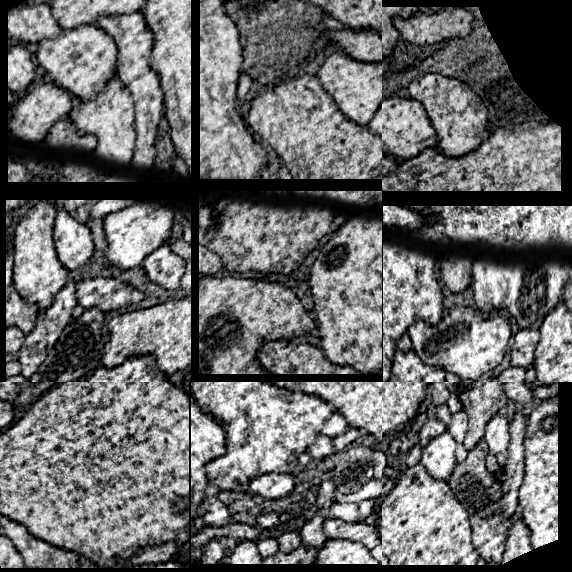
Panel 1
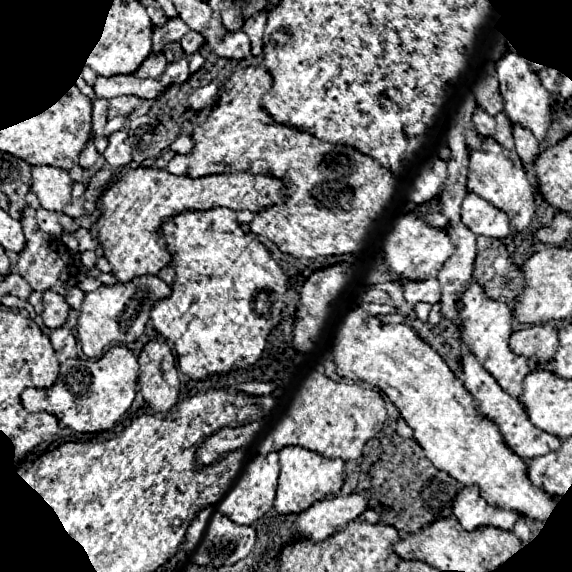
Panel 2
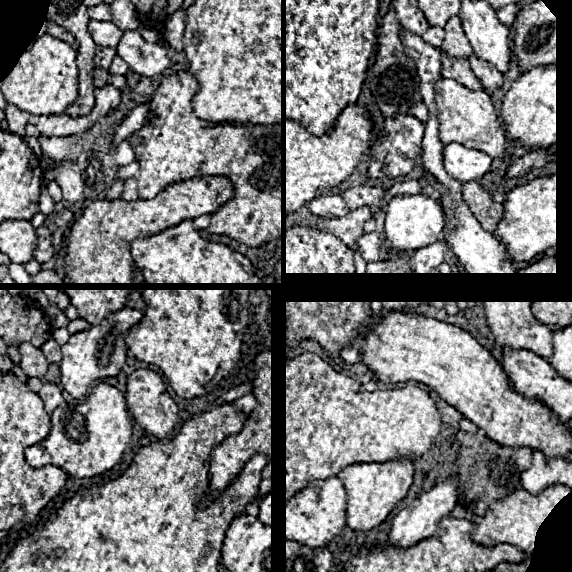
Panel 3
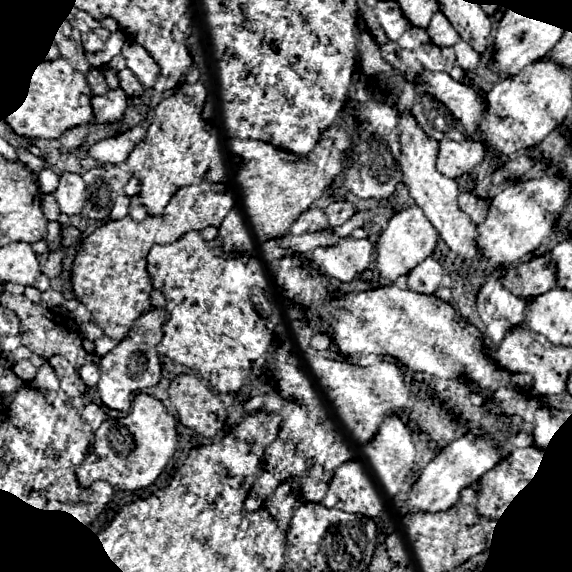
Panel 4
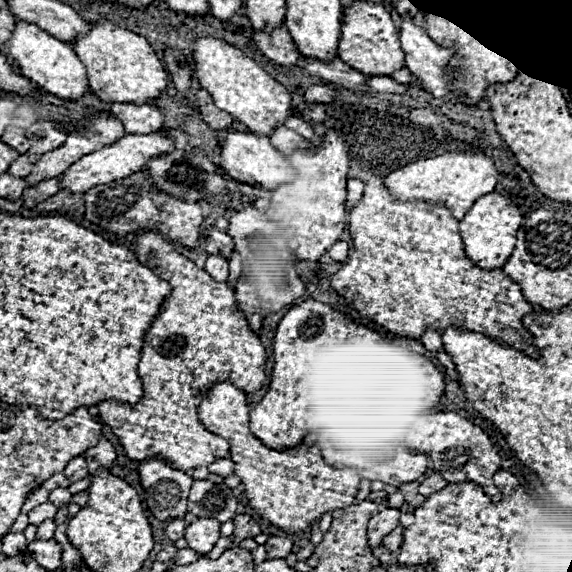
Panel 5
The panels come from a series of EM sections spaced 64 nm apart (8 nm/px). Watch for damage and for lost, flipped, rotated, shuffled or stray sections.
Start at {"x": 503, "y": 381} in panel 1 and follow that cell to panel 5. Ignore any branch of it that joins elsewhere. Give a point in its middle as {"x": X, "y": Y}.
{"x": 383, "y": 522}

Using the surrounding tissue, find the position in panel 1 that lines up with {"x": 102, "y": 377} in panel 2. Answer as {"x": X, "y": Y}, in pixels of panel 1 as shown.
{"x": 511, "y": 281}

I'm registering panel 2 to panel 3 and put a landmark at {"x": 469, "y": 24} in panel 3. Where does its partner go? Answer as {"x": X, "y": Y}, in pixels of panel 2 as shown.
{"x": 503, "y": 72}

